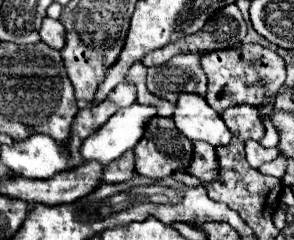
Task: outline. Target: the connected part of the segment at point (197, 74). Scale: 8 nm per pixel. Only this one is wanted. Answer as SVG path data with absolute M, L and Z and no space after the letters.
M178 54L168 64L150 68L148 90L172 104L180 92L206 96L206 74L200 68L200 54Z

